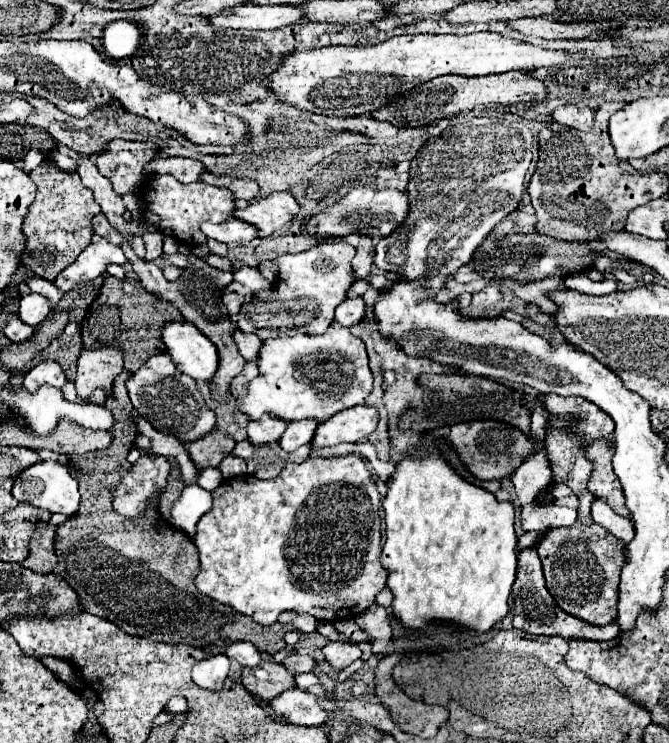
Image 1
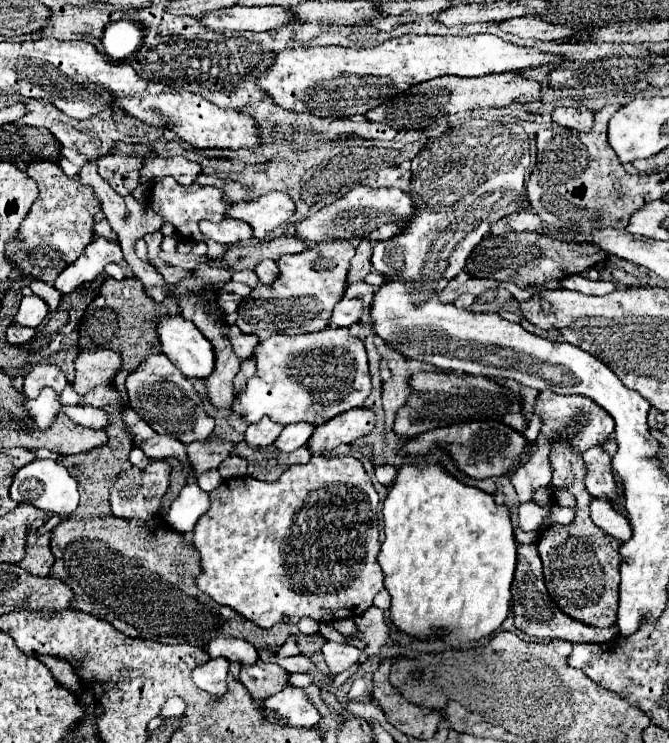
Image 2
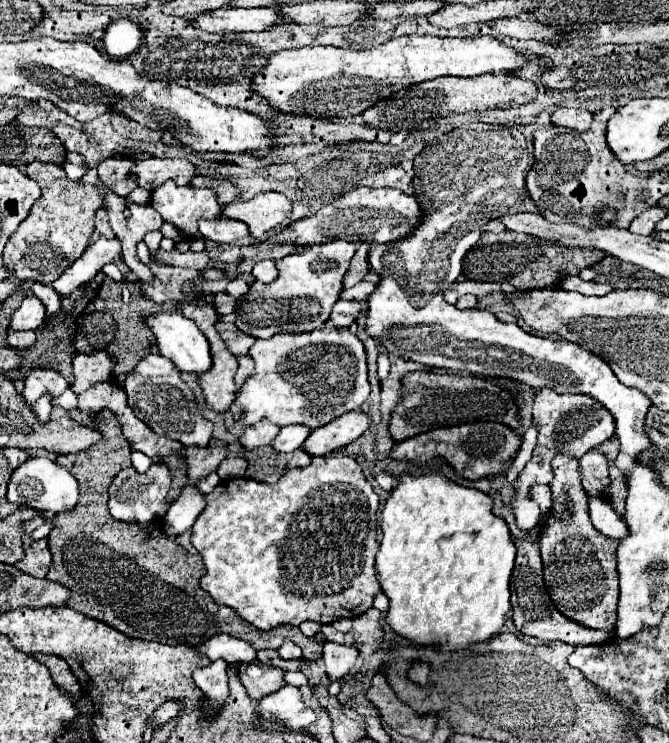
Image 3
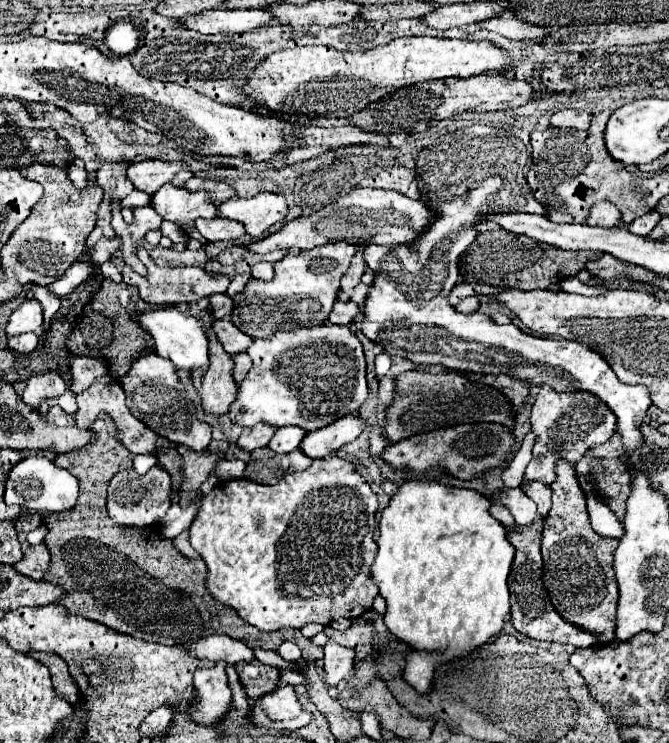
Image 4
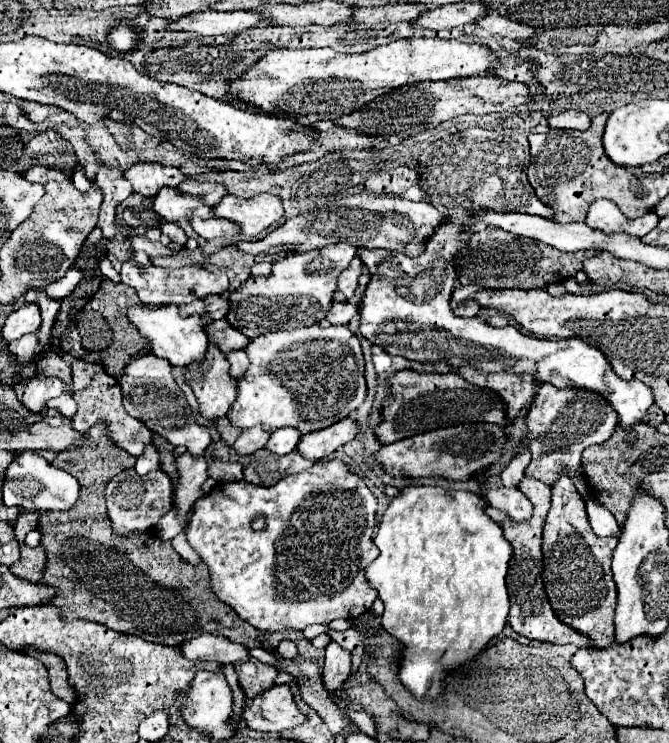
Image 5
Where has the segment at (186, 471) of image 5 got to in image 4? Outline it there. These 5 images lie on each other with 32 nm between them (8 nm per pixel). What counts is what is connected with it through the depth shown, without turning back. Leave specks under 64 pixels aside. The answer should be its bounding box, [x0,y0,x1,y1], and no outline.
[178,450,222,506]

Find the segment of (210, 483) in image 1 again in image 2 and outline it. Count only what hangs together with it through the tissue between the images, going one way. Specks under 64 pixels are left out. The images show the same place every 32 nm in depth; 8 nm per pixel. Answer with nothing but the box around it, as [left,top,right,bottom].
[197,472,222,493]

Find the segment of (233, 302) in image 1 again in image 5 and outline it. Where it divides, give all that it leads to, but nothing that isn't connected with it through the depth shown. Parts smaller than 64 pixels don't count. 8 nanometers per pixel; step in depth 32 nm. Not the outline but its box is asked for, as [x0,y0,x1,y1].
[204,296,230,320]

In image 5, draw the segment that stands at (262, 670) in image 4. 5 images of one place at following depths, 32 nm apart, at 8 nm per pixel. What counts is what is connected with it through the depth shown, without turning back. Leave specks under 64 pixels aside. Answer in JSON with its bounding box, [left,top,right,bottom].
[234,658,278,696]

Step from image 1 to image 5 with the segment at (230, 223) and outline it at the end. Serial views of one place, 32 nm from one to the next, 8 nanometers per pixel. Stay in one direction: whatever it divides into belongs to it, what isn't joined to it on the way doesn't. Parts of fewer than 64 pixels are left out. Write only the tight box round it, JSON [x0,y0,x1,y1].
[190,218,238,240]

